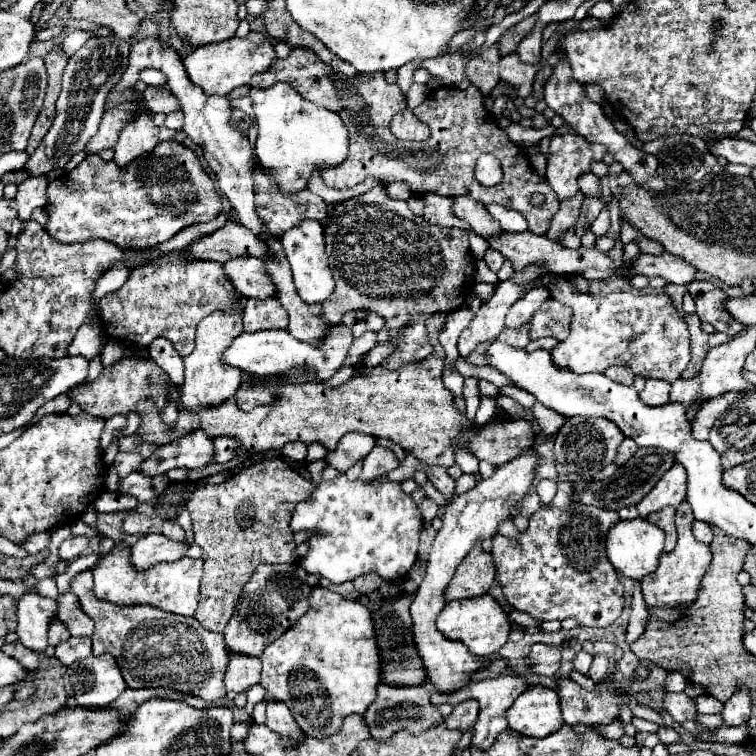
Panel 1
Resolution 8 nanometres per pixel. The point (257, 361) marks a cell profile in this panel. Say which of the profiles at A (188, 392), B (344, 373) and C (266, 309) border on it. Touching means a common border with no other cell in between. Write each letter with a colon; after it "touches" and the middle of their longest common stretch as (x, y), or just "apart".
A: touches (224, 353)
B: touches (334, 373)
C: touches (264, 329)

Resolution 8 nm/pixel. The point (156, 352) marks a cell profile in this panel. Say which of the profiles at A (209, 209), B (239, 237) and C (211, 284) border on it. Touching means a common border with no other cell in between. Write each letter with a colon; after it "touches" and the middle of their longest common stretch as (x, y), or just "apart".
A: apart
B: apart
C: touches (169, 341)

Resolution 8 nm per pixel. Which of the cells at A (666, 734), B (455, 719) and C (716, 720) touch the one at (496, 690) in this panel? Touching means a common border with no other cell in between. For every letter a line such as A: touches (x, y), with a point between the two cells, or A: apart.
A: apart
B: touches (478, 707)
C: apart

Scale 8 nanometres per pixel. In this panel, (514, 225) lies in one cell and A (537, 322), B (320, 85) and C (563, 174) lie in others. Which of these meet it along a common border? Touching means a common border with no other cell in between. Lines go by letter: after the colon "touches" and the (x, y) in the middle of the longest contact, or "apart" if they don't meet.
A: apart
B: touches (512, 209)
C: apart

